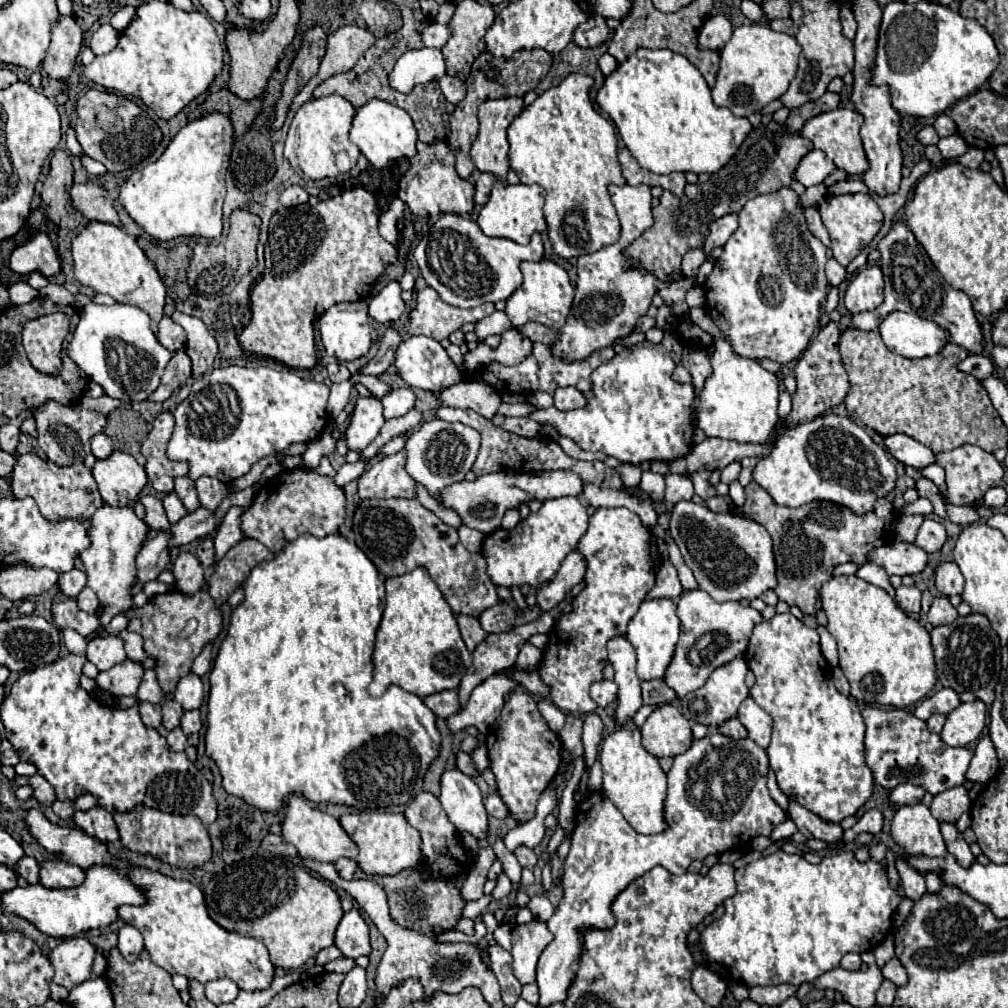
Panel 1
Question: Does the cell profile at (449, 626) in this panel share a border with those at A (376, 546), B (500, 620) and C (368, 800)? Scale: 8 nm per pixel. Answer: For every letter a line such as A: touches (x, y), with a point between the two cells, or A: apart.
A: touches (432, 580)
B: apart
C: touches (371, 657)

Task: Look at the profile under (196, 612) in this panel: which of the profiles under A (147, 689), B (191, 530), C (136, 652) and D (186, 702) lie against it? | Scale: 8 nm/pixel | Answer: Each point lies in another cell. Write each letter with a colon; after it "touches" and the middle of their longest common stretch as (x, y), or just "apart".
A: touches (158, 682)
B: apart
C: touches (142, 640)
D: touches (178, 682)

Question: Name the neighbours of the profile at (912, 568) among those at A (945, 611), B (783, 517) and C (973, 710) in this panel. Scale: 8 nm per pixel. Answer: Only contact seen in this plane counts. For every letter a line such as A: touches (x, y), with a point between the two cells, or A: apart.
A: apart
B: touches (877, 548)
C: apart

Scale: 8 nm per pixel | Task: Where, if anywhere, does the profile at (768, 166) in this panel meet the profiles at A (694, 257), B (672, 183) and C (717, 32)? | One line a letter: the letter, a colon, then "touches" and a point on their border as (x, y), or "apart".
A: touches (686, 252)
B: touches (677, 194)
C: apart

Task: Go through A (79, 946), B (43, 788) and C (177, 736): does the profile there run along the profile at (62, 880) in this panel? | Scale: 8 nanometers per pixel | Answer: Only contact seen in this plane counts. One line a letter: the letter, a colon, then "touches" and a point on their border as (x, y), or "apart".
A: apart
B: apart
C: apart

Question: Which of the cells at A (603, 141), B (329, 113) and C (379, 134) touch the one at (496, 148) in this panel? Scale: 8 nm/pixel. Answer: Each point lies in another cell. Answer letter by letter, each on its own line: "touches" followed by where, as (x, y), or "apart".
A: touches (508, 139)
B: apart
C: apart

